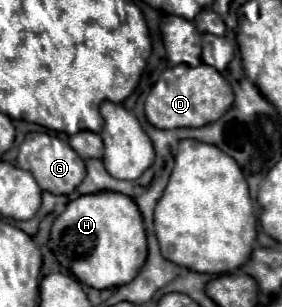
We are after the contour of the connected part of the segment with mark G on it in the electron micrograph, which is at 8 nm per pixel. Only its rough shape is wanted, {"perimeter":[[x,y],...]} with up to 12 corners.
{"perimeter":[[32,132],[18,166],[38,186],[70,196],[86,164],[58,136]]}

